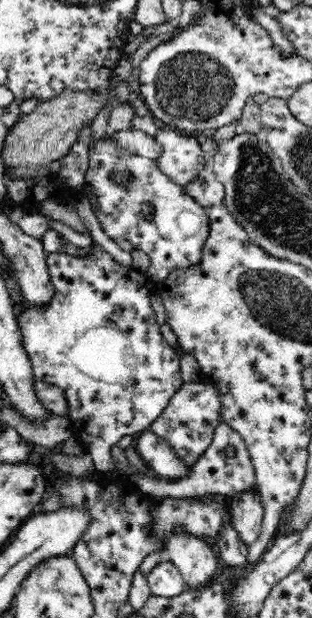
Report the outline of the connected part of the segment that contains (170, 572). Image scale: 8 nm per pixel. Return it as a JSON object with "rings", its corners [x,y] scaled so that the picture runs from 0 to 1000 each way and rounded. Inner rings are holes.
{"rings":[[[538,905],[510,909],[471,930],[487,964],[558,966],[590,958],[593,940],[577,922]]]}

